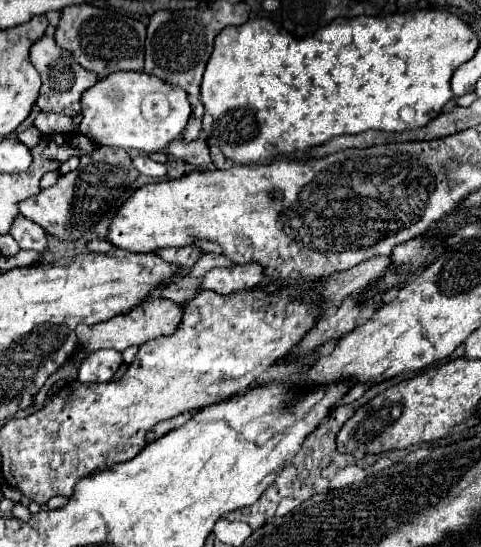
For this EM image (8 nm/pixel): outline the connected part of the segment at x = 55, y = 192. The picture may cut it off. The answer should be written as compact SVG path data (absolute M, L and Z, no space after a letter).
M99 146L93 154L81 156L81 164L77 170L59 176L57 184L41 190L37 196L19 202L19 214L39 224L47 234L75 242L83 238L87 230L91 230L103 218L111 220L117 214L119 206L133 194L131 186L135 184L139 172L133 168L129 154L123 148Z

